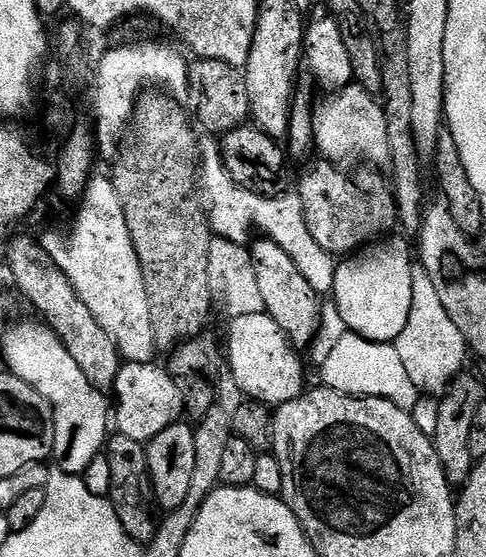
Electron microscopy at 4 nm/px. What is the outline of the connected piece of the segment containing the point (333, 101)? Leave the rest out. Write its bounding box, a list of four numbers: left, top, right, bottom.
[314,84,390,168]

